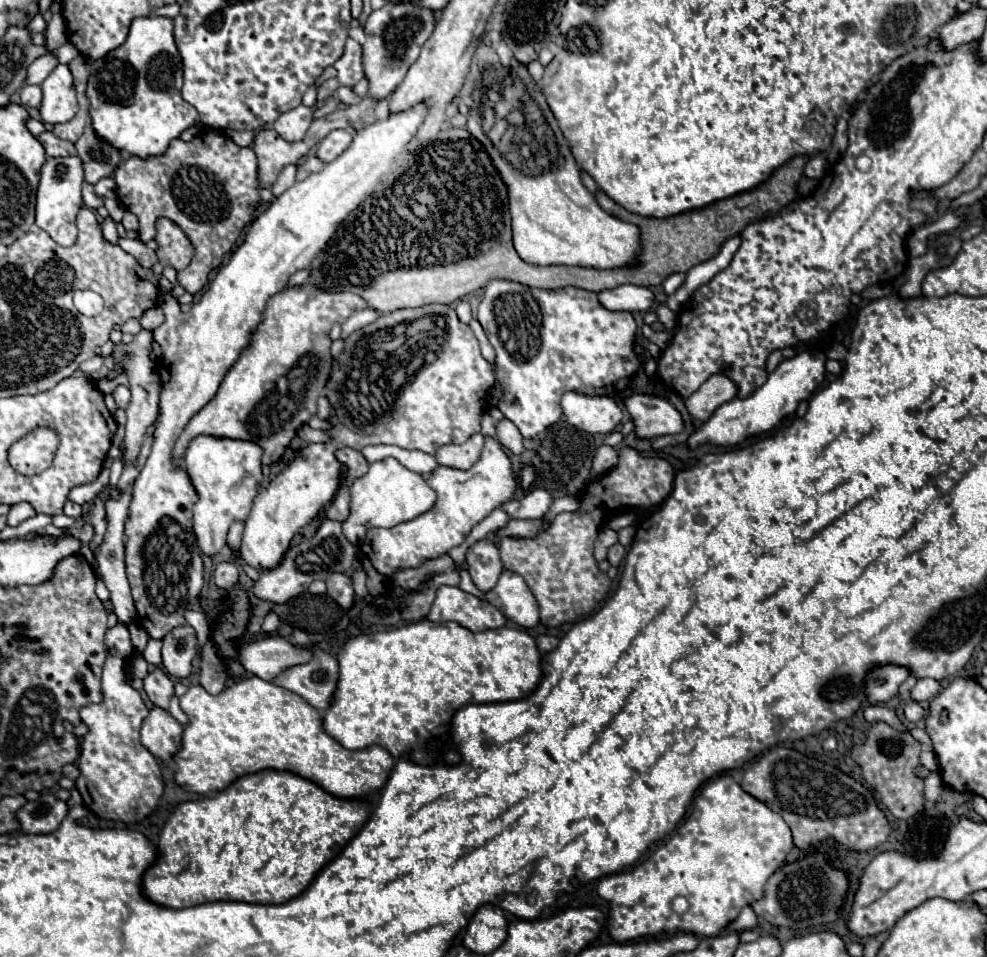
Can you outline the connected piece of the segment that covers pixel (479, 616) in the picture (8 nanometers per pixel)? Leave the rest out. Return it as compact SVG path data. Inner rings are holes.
M440 586L428 614L430 622L458 622L470 632L502 628L506 618L492 604L478 602L474 596L454 586Z

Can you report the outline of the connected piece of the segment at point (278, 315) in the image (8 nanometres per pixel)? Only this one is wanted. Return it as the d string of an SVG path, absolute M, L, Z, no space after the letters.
M312 284L286 286L276 296L272 296L264 310L264 320L256 328L250 340L250 346L240 354L236 364L228 370L226 378L222 380L218 388L218 394L188 422L186 430L178 438L176 448L174 448L174 462L180 464L188 442L198 434L252 440L264 450L262 464L278 462L280 456L284 454L284 448L288 448L290 440L294 438L296 430L302 424L306 424L308 418L312 418L318 410L316 402L326 388L326 382L330 378L330 368L332 368L332 356L330 356L332 324L336 322L344 324L354 312L364 310L366 306L368 304L360 296L344 294L344 292L324 292Z

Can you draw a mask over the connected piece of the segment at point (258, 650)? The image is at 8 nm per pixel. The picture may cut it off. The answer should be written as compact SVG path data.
M268 636L240 646L238 656L248 674L256 674L266 682L272 682L286 668L310 662L316 648L318 644L296 646L288 638Z

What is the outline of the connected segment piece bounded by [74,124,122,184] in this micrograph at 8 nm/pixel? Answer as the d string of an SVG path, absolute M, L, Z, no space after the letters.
M90 124L84 128L84 134L74 146L84 164L84 180L88 184L96 184L100 178L110 176L118 168L122 158L116 148L104 144L102 140L96 140L96 134L92 132Z

